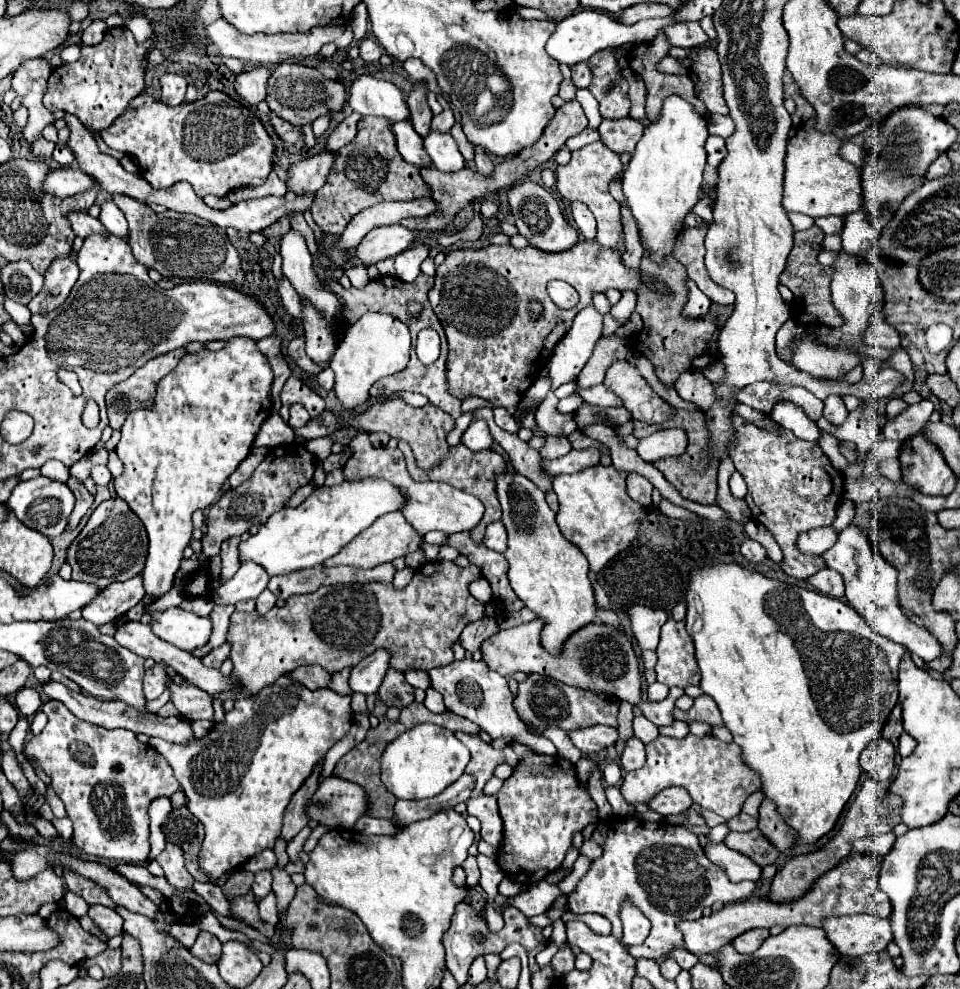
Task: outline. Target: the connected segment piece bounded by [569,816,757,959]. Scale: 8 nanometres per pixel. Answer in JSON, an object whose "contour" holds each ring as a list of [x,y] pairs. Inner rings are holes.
{"contour":[[[613,816],[607,824],[603,855],[591,863],[589,873],[569,895],[569,909],[573,913],[599,913],[607,917],[613,925],[611,933],[621,939],[623,931],[621,921],[617,919],[617,899],[631,897],[653,923],[643,945],[627,947],[633,957],[661,959],[673,947],[683,947],[681,933],[675,927],[679,919],[697,919],[703,909],[711,907],[715,901],[729,905],[745,901],[755,893],[757,885],[753,881],[733,883],[721,867],[707,861],[697,835],[683,825],[671,825],[667,821],[641,822],[635,816],[619,820]]]}

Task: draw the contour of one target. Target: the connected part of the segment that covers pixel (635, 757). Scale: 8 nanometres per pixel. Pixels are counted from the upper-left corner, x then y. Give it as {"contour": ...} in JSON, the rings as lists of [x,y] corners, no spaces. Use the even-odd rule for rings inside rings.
{"contour":[[[637,737],[627,739],[625,751],[621,755],[621,769],[629,773],[629,771],[641,769],[643,765],[645,765],[645,745]]]}

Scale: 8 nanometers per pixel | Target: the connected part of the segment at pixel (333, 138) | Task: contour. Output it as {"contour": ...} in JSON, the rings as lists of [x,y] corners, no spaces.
{"contour":[[[351,113],[349,117],[345,117],[329,135],[327,139],[327,149],[329,151],[339,151],[341,147],[345,147],[353,137],[355,137],[355,125],[359,121],[361,115],[357,113]]]}

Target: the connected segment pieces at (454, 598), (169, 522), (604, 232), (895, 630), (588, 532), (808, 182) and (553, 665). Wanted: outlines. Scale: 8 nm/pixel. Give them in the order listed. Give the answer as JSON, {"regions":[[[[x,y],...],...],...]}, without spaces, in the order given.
{"regions":[[[[433,561],[419,567],[405,589],[395,589],[385,583],[347,583],[321,587],[309,595],[289,597],[285,607],[273,607],[267,615],[239,613],[231,615],[227,643],[231,643],[231,661],[233,677],[239,681],[239,691],[245,695],[257,695],[267,685],[275,683],[283,673],[291,673],[303,665],[321,665],[329,673],[337,673],[345,667],[355,667],[363,657],[373,653],[379,647],[391,651],[391,667],[397,671],[423,669],[431,671],[433,667],[449,665],[453,661],[451,643],[455,643],[469,621],[481,619],[485,605],[479,603],[471,593],[469,585],[481,579],[481,569],[477,565],[459,567],[453,561]]],[[[241,337],[227,341],[227,347],[215,353],[187,353],[179,365],[157,383],[155,401],[129,413],[121,427],[121,441],[115,447],[125,469],[113,479],[113,485],[115,493],[139,515],[149,535],[149,555],[143,569],[143,587],[147,595],[159,599],[173,587],[183,549],[189,545],[193,531],[191,513],[215,503],[227,477],[249,455],[261,423],[271,415],[271,381],[271,367],[263,353],[257,351],[255,341]]],[[[601,141],[586,145],[579,151],[573,151],[571,161],[567,165],[557,167],[557,189],[559,189],[559,193],[569,201],[585,203],[593,211],[593,215],[597,219],[597,241],[603,247],[611,247],[611,249],[623,249],[623,245],[625,245],[621,211],[619,211],[617,201],[611,197],[608,190],[610,182],[619,171],[623,171],[621,159],[613,151],[605,149],[605,145]]],[[[855,523],[845,527],[839,533],[837,543],[829,551],[823,553],[823,559],[829,569],[835,569],[843,575],[845,597],[847,597],[849,605],[859,615],[863,615],[867,619],[867,623],[871,627],[875,627],[883,637],[887,637],[895,643],[901,643],[911,653],[919,655],[923,661],[931,661],[941,653],[941,645],[937,645],[937,639],[933,635],[929,635],[929,631],[925,627],[917,627],[903,615],[899,601],[897,601],[897,571],[875,553],[863,527],[859,527]]],[[[603,465],[575,475],[553,477],[553,491],[559,497],[557,525],[561,533],[587,557],[593,573],[631,545],[637,537],[637,521],[645,515],[643,507],[627,495],[625,477],[627,473]]],[[[815,119],[803,123],[797,135],[789,139],[785,157],[785,183],[783,183],[785,187],[783,207],[787,211],[803,213],[817,219],[827,215],[845,217],[849,213],[865,209],[863,171],[839,155],[843,143],[845,139],[833,133],[817,131]]],[[[537,619],[507,631],[499,631],[497,635],[489,637],[481,645],[483,661],[487,663],[489,669],[497,671],[503,677],[513,675],[515,671],[523,671],[527,675],[539,673],[567,685],[593,689],[595,693],[609,693],[619,699],[627,699],[633,705],[639,705],[641,673],[637,669],[637,657],[635,657],[631,639],[625,635],[625,631],[609,629],[603,623],[587,625],[585,629],[579,629],[573,637],[569,637],[569,641],[565,643],[565,653],[561,657],[549,655],[539,645],[539,631],[541,631],[541,621]]]]}

